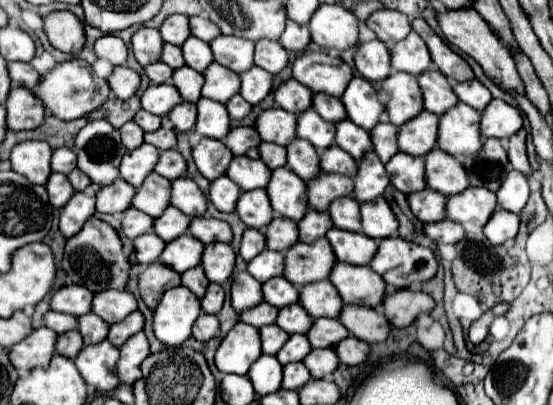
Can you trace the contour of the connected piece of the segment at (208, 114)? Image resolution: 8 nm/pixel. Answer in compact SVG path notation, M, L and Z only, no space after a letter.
M201 98L197 102L197 110L199 110L199 118L197 118L195 132L215 140L223 140L229 134L231 120L229 120L225 104L209 100L209 98Z

